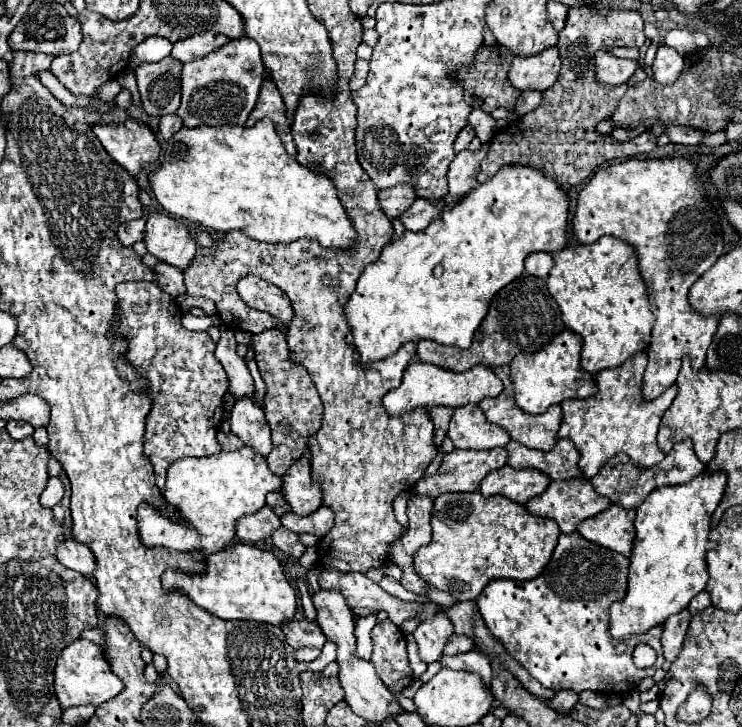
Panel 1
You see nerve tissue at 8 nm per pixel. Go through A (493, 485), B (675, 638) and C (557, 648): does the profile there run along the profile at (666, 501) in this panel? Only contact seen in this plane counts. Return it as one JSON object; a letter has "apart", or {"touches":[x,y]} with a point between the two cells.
{"A":"apart","B":{"touches":[672,614]},"C":{"touches":[620,599]}}

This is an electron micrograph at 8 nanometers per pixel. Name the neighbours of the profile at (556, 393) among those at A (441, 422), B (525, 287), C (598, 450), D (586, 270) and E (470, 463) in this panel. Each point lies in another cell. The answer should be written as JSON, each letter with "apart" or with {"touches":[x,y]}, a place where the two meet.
{"A":"apart","B":{"touches":[539,349]},"C":{"touches":[584,399]},"D":{"touches":[580,351]},"E":"apart"}

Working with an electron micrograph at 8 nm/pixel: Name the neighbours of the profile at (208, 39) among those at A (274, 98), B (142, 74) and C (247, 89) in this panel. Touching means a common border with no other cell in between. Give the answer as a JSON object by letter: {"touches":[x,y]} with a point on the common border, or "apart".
{"A":"apart","B":{"touches":[177,59]},"C":{"touches":[207,54]}}

